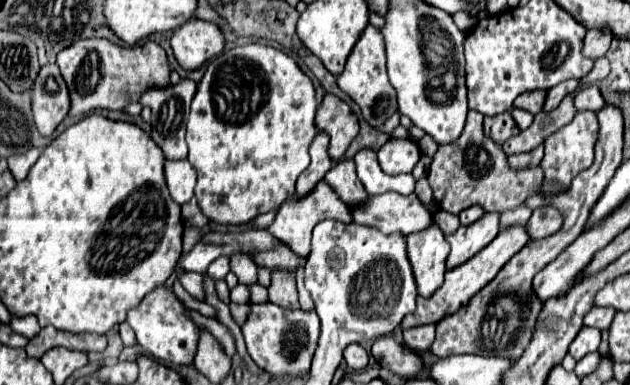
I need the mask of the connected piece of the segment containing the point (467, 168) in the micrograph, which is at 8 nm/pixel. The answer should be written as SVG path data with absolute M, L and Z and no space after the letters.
M469 111L465 121L465 131L461 137L449 145L439 145L431 167L427 181L433 189L433 199L439 205L439 209L445 209L447 213L459 215L463 209L479 205L485 213L491 211L507 211L521 205L529 195L535 195L537 185L543 181L541 167L525 167L525 169L513 169L507 163L507 157L491 159L491 151L485 147L485 133L483 133L483 115L477 111Z

